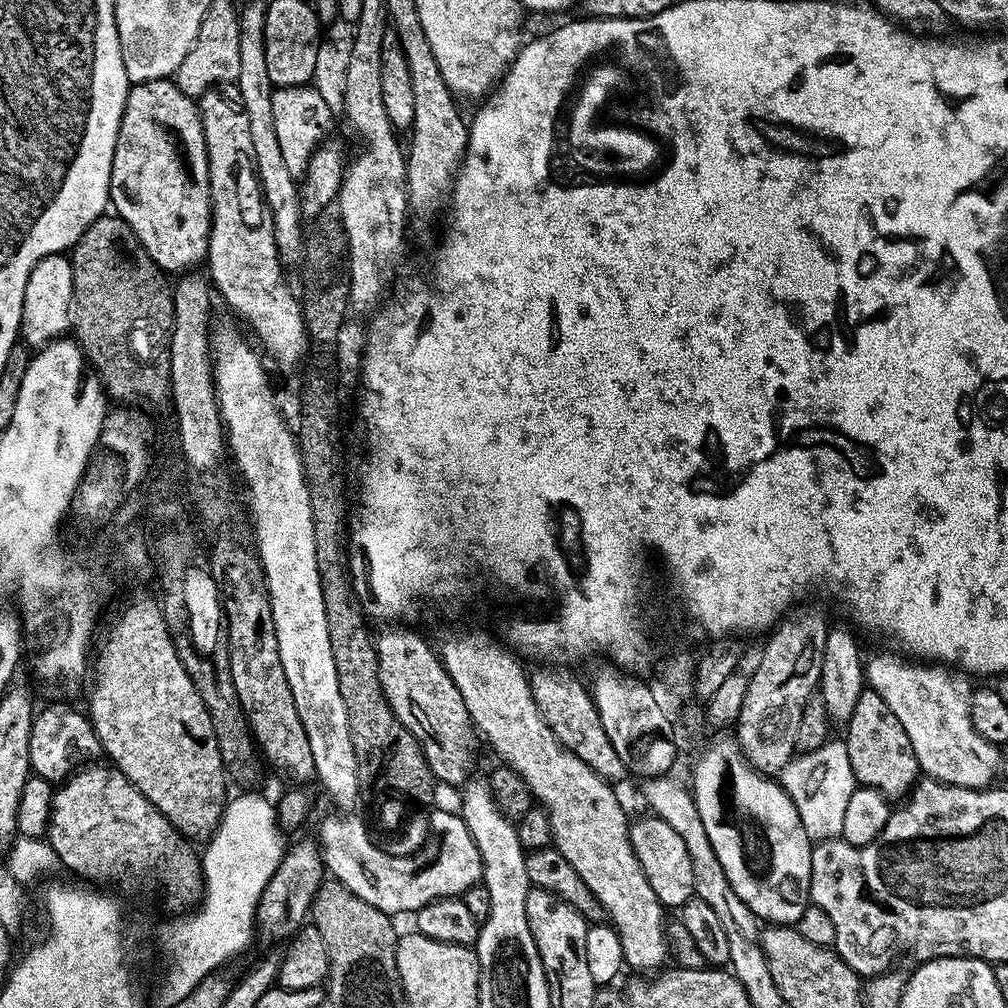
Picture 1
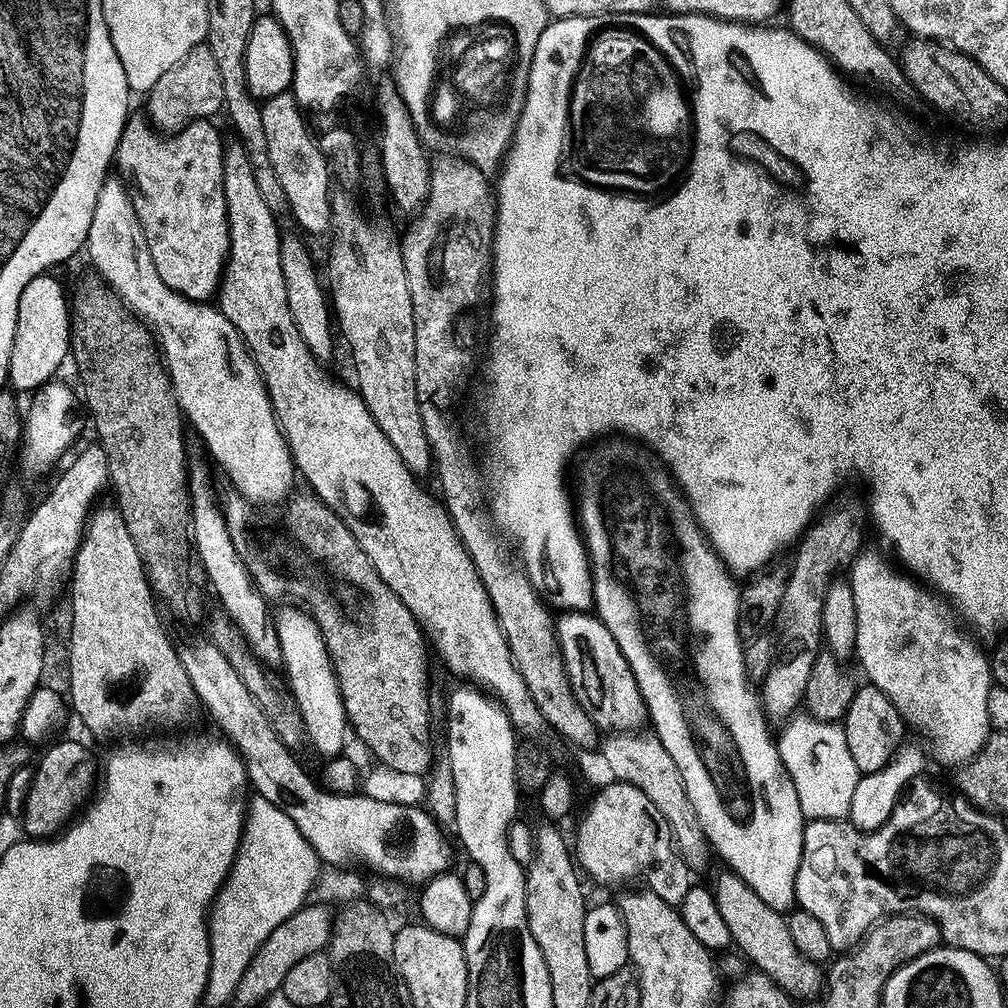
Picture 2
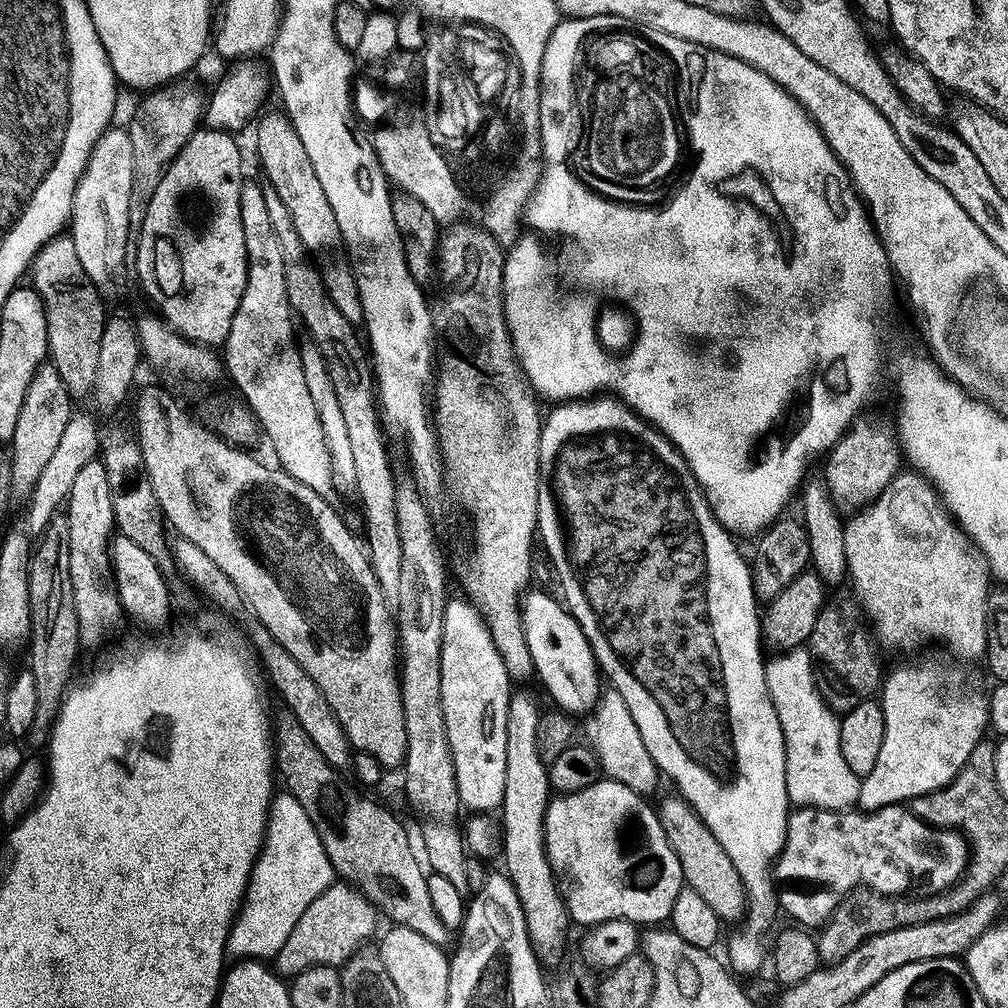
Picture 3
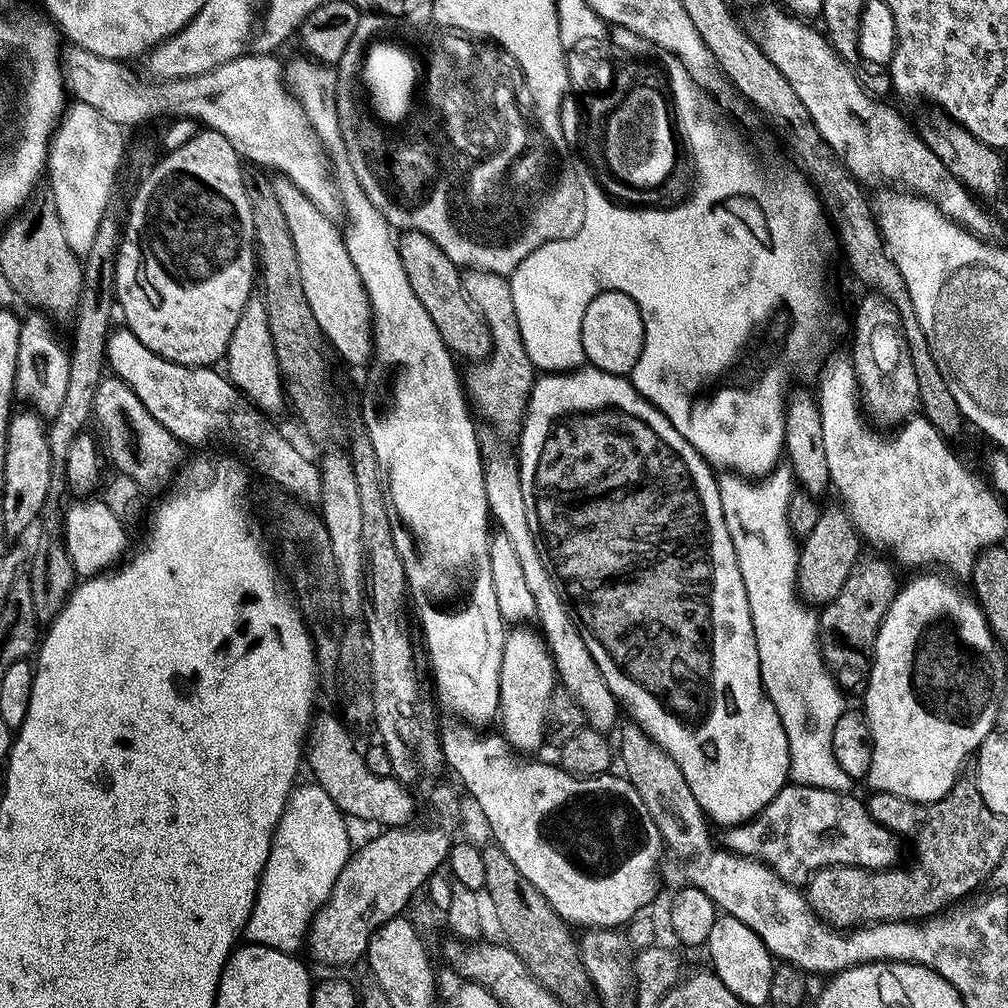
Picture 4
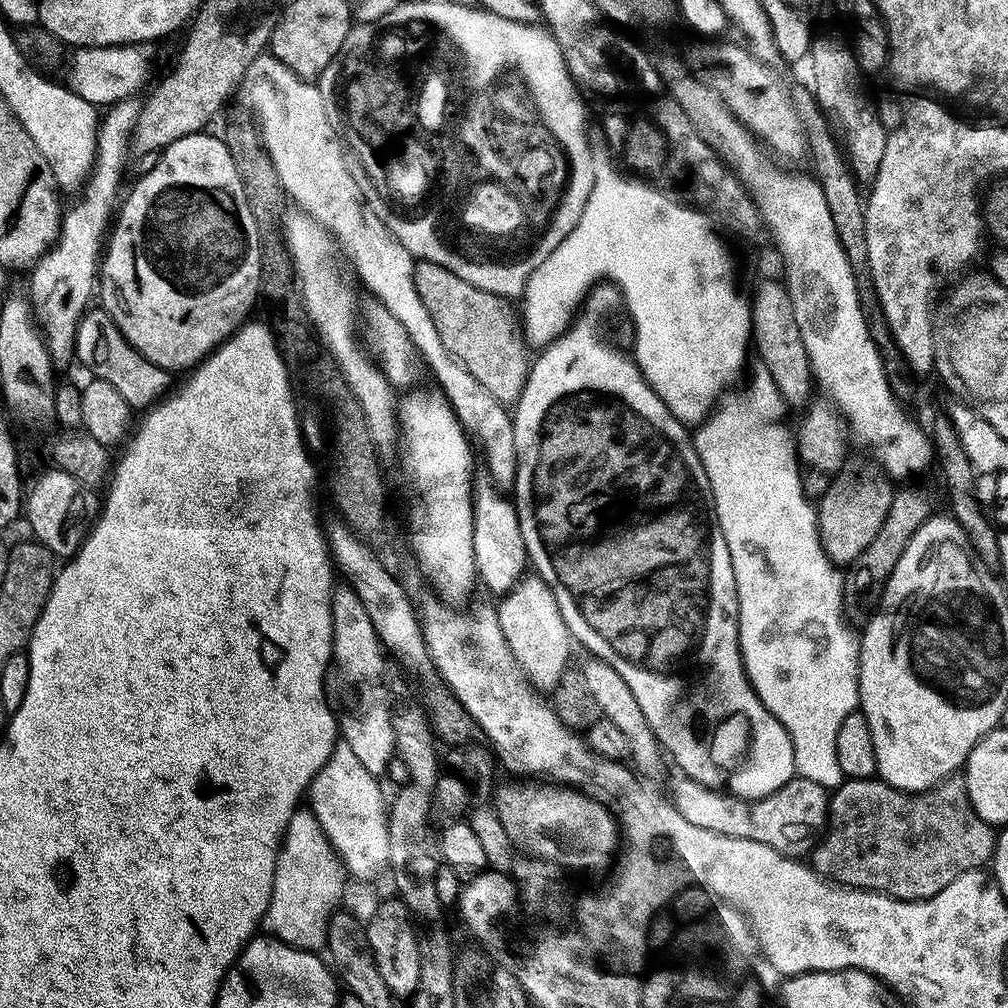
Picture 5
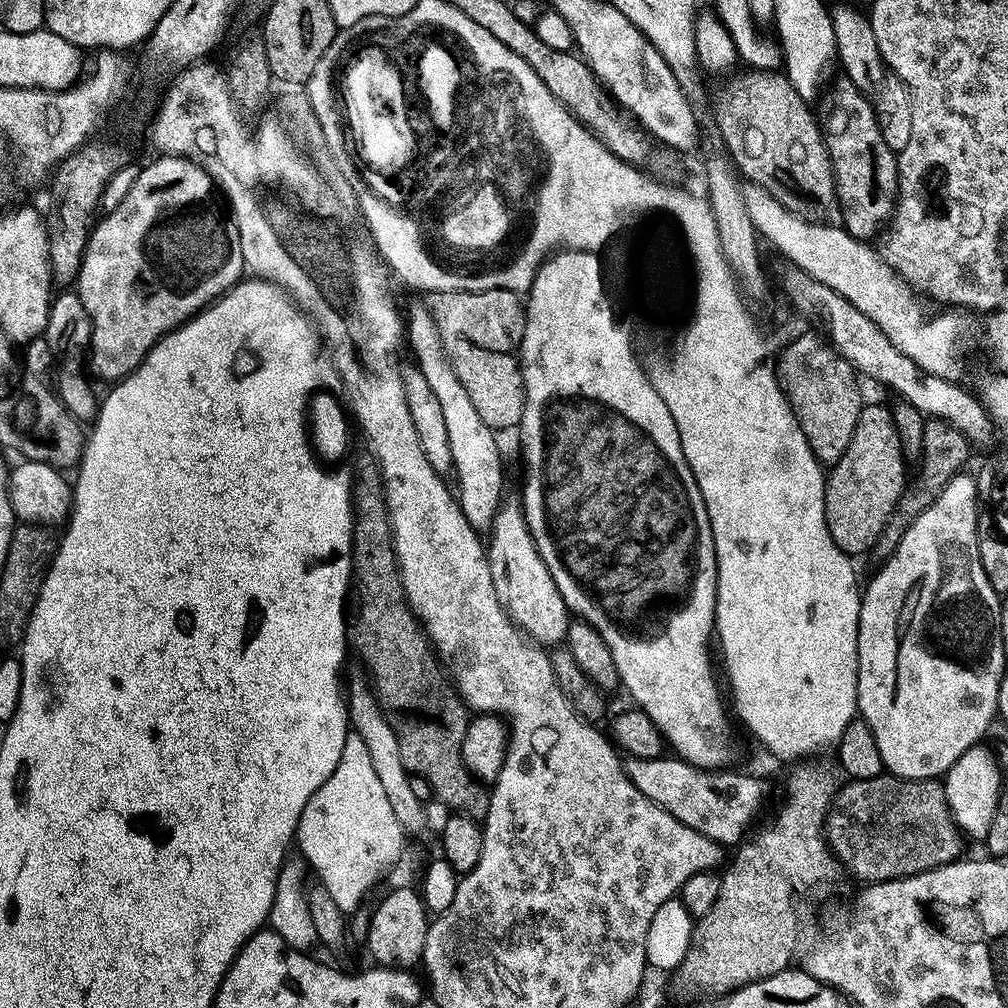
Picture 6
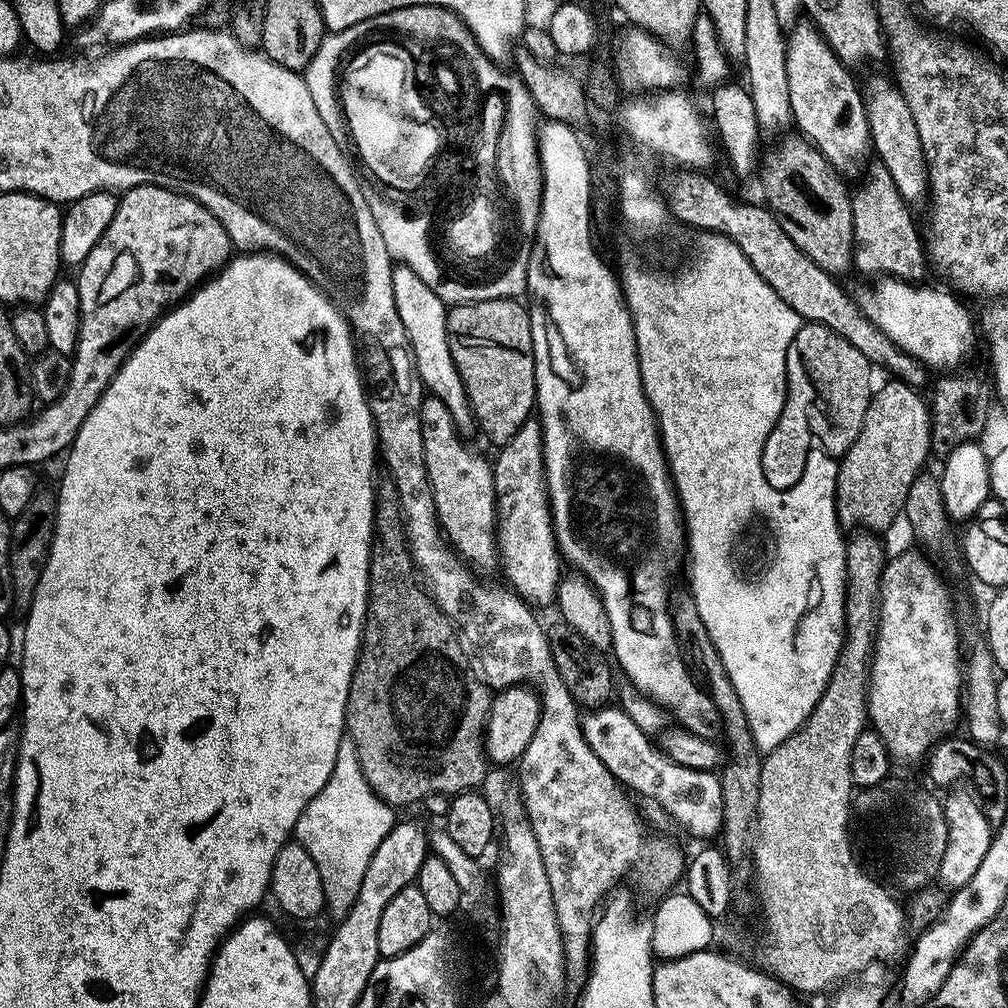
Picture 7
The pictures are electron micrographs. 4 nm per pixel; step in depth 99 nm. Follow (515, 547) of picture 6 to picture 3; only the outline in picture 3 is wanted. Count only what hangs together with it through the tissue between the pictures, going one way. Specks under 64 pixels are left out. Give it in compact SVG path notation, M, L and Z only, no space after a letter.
M513 691L506 718L506 786L502 805L502 813L504 812L502 861L504 860L505 868L503 871L520 899L528 927L528 937L532 939L532 948L541 961L547 962L547 960L556 960L563 954L564 947L568 944L570 917L568 907L564 905L564 895L560 893L560 886L556 883L556 876L552 873L552 867L544 849L544 815L550 799L550 785L547 767L538 754L537 727L541 711L541 705L536 705L536 700L530 693Z

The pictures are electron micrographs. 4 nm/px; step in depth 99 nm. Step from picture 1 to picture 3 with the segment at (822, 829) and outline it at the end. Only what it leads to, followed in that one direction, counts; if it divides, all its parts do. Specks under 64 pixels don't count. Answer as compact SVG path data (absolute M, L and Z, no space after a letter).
M807 647L790 648L764 665L766 686L778 714L786 754L786 790L789 801L801 808L825 808L835 812L851 809L860 799L861 777L846 766L840 745L837 713L816 689L816 670Z

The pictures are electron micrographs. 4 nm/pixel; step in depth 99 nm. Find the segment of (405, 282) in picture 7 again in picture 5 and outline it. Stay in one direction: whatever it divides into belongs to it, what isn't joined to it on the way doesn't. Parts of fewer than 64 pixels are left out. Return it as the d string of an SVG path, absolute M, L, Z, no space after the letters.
M477 475L472 494L472 533L474 534L474 558L479 583L484 583L492 592L509 592L520 579L520 564L529 563L528 552L524 548L522 530L518 522L516 505L508 500L503 491L497 488L487 475Z

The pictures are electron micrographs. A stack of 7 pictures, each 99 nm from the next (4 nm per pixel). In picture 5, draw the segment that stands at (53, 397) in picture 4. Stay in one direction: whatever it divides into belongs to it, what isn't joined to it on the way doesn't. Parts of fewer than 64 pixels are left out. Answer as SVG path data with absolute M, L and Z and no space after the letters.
M129 98L113 104L103 113L96 133L96 162L92 165L91 173L79 193L80 201L77 204L67 205L60 222L60 237L48 251L32 265L30 275L32 281L28 284L27 299L30 301L34 319L43 335L44 345L48 348L48 355L53 365L60 366L72 356L76 348L76 327L80 324L80 315L88 304L88 299L93 299L98 288L98 267L102 259L102 237L109 227L111 216L114 212L112 201L116 198L116 190L120 186L120 175L124 172L124 163L130 160L130 141L136 119L140 113L141 105L135 104L135 99Z

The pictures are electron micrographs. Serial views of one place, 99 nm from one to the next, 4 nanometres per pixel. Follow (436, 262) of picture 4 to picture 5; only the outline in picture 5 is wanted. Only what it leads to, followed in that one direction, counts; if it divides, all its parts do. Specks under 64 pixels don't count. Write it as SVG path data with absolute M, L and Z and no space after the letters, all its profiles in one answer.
M421 260L413 270L414 288L427 313L434 320L435 329L449 354L465 367L498 403L515 405L524 384L528 380L530 367L529 349L518 331L518 320L512 317L513 306L503 296L464 282L448 269L434 262Z

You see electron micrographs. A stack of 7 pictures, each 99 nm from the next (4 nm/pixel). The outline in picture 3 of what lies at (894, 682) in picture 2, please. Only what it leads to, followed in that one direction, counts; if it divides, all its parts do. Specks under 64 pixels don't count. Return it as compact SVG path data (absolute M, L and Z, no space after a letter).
M901 470L882 490L879 498L873 500L863 511L853 516L856 517L852 521L849 519L844 525L844 545L846 546L848 576L850 577L850 584L852 580L853 586L856 587L857 594L855 593L855 595L858 597L867 619L874 625L875 639L883 647L885 644L888 648L912 648L915 644L926 643L927 640L937 640L938 643L945 644L952 651L949 653L953 657L963 658L968 662L974 662L972 660L976 659L979 661L986 650L986 634L988 633L988 593L990 591L990 585L988 585L988 580L990 581L988 559L981 554L979 548L972 543L972 539L952 519L952 515L944 507L944 502L940 499L940 494L932 483L915 470Z

